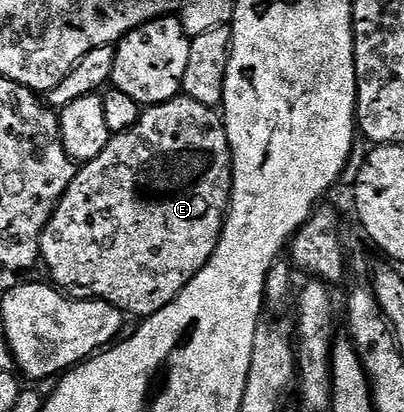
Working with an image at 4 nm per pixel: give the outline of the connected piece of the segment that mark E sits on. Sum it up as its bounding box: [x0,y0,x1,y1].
[38,96,232,319]

